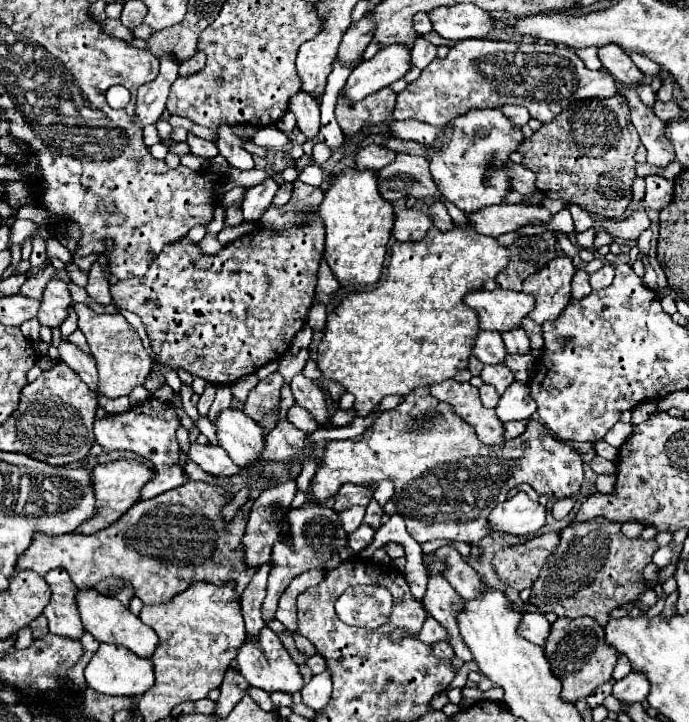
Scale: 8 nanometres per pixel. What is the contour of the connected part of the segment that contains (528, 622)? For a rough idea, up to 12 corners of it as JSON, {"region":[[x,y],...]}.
{"region":[[524,613],[518,631],[546,647],[552,625],[542,613]]}

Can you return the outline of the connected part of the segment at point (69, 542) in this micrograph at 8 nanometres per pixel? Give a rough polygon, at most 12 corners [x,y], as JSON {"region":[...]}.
{"region":[[188,481],[98,533],[34,533],[16,571],[78,589],[132,583],[144,605],[236,581],[248,515]]}

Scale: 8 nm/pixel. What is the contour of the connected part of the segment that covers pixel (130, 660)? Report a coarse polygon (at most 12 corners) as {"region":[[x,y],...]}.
{"region":[[102,643],[84,669],[98,693],[138,697],[154,685],[150,659]]}

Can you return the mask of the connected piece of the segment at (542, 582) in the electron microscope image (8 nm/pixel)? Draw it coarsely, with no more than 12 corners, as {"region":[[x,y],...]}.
{"region":[[620,523],[568,525],[530,603],[570,619],[646,589],[654,539]]}

